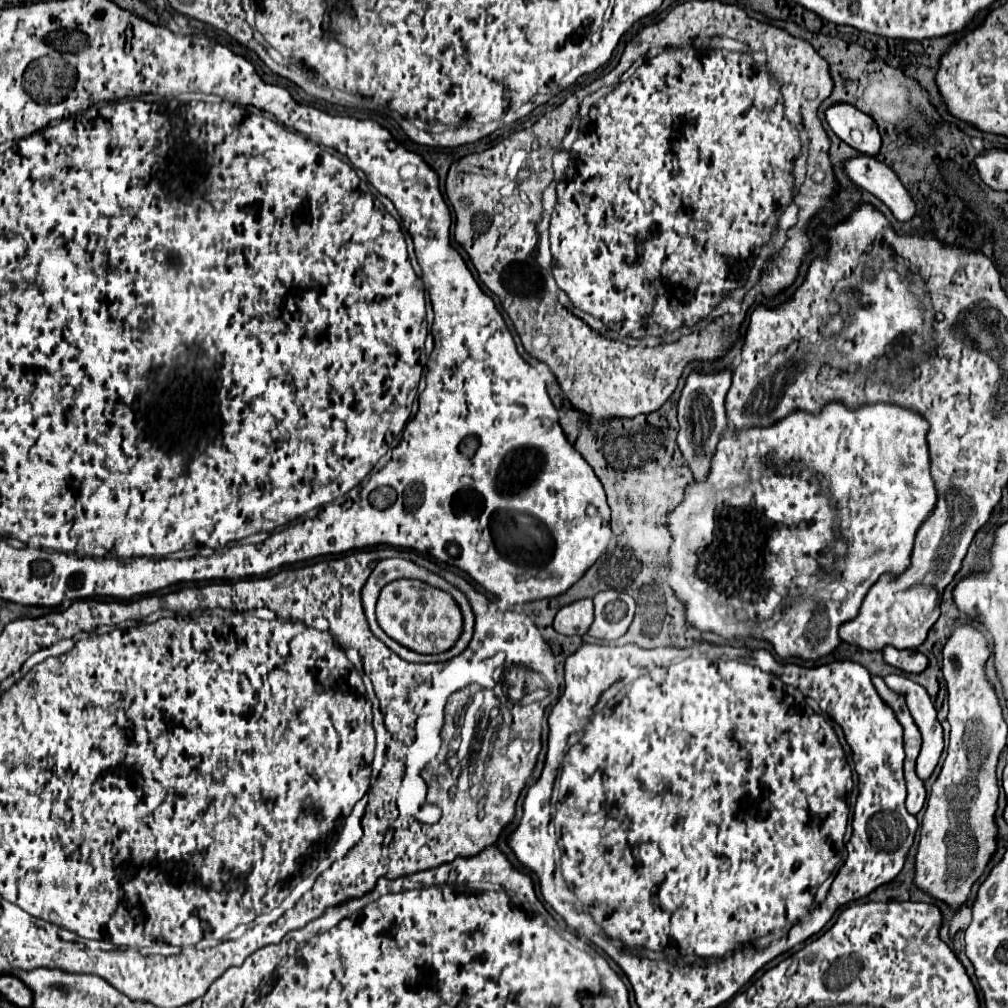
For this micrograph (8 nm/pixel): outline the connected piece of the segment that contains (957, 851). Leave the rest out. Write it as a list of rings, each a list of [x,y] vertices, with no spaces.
[[[969,624],[957,626],[943,648],[941,670],[947,682],[947,702],[949,702],[947,720],[951,724],[951,740],[949,740],[949,750],[947,750],[947,758],[941,768],[941,774],[931,786],[931,796],[927,800],[927,810],[921,822],[913,882],[921,892],[929,894],[935,900],[945,902],[951,908],[951,912],[959,910],[967,902],[971,886],[981,878],[985,866],[989,864],[991,856],[997,850],[999,828],[995,822],[995,812],[997,812],[999,784],[997,784],[995,768],[997,768],[999,754],[1005,748],[1007,722],[1003,720],[1003,710],[995,694],[995,688],[985,674],[985,662],[989,660],[989,656],[991,652],[987,648],[985,634]]]

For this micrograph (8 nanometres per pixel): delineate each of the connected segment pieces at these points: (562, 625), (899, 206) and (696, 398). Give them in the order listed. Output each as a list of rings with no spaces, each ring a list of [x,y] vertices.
[[[577,600],[569,606],[563,606],[553,622],[553,628],[565,636],[583,636],[593,622],[593,600]]]
[[[857,156],[847,160],[845,172],[857,186],[879,198],[899,222],[907,222],[915,216],[917,206],[911,194],[905,190],[899,176],[883,162],[869,156]]]
[[[693,372],[683,388],[681,400],[679,400],[679,436],[677,444],[697,480],[703,480],[709,472],[709,464],[715,452],[715,446],[721,438],[721,432],[727,428],[727,416],[725,416],[725,394],[731,386],[731,372],[721,372],[715,376],[703,376]]]

